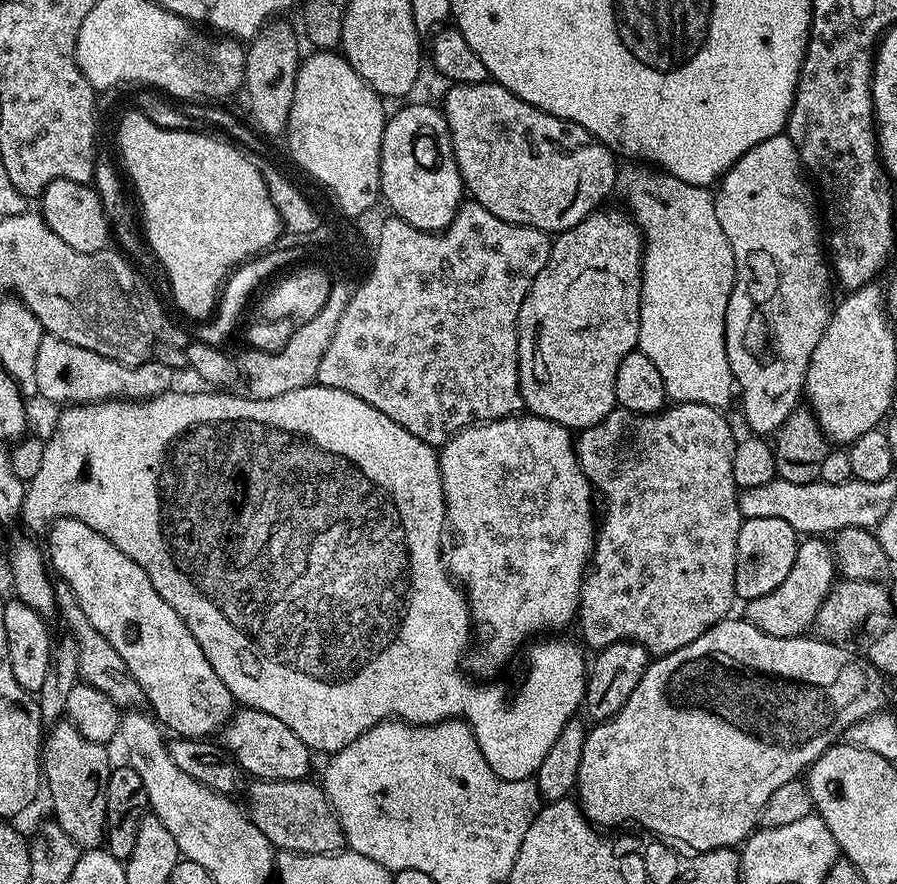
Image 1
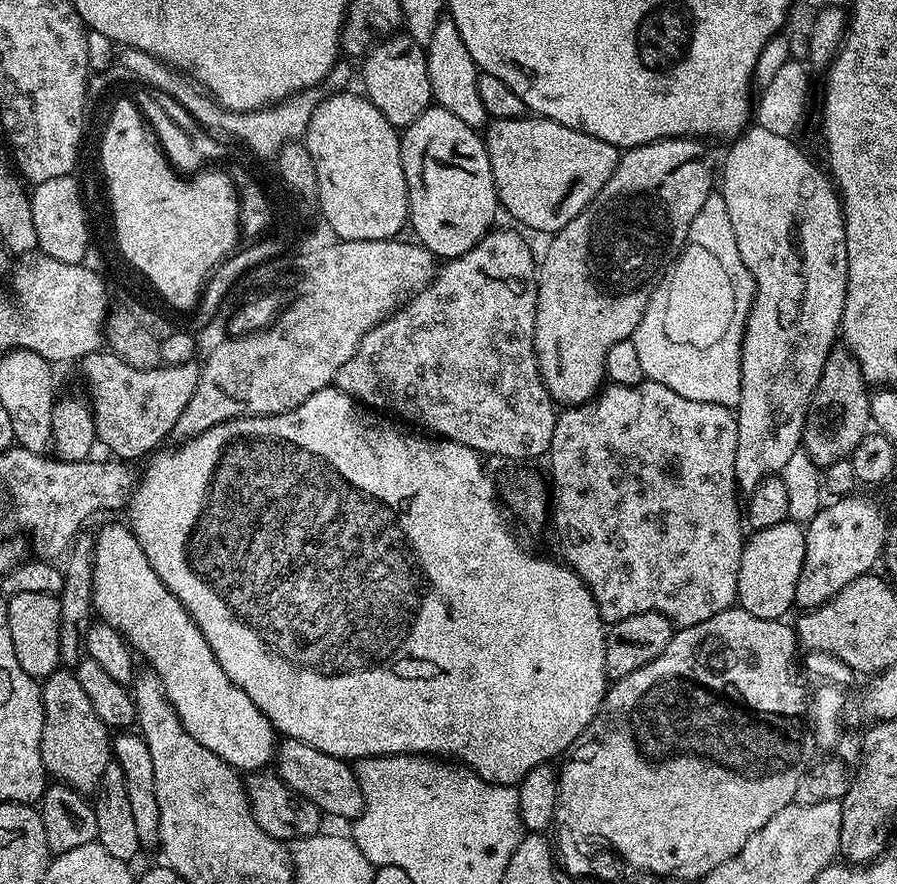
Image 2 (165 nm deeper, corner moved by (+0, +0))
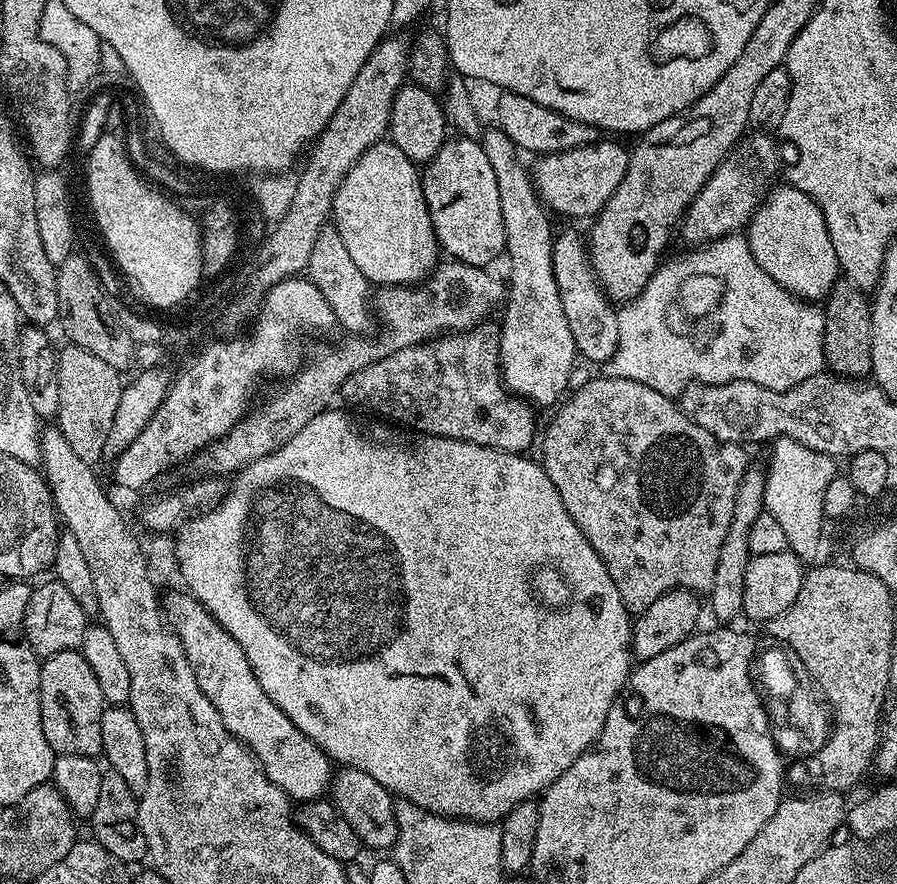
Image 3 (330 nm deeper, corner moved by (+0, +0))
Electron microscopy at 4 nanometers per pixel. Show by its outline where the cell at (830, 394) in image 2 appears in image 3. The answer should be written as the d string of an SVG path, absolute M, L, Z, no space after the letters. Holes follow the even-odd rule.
M847 278L837 279L823 301L822 311L827 371L849 380L863 381L872 371L872 305L869 293Z

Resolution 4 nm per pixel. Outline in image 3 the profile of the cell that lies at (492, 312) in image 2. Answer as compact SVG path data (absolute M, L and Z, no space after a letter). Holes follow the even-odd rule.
M477 326L463 332L445 334L435 340L426 340L398 350L350 374L344 383L342 396L360 408L377 412L380 415L377 417L387 418L416 434L465 440L478 446L496 448L500 452L527 453L532 439L538 436L536 416L523 399L510 394L504 387L500 375L500 338L495 327L488 327Z

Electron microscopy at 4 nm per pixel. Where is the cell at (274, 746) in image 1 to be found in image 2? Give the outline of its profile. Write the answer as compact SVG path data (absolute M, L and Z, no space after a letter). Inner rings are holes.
M284 738L276 749L274 771L282 782L286 782L286 786L290 786L290 790L302 794L302 798L310 798L310 802L314 802L325 817L341 816L345 822L351 822L362 814L362 786L358 786L358 778L349 761L322 754L322 750L306 746L306 742Z

